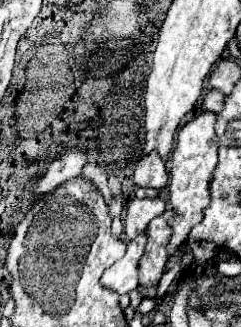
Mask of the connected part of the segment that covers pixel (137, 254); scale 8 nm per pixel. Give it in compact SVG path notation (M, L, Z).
M137 235L133 241L129 241L125 257L119 259L115 265L111 265L103 273L101 283L103 283L105 289L115 291L119 295L125 295L125 293L129 293L129 291L139 287L139 281L137 281L137 261L141 259L141 255L145 251L145 243L147 243L145 235Z

